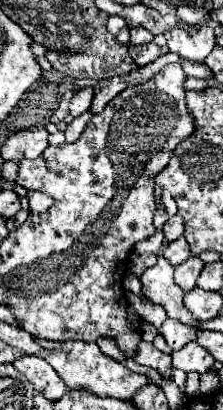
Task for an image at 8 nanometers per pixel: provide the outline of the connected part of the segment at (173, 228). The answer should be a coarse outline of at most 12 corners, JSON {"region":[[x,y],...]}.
{"region":[[172,216],[164,224],[164,236],[174,242],[182,236],[184,224],[180,216]]}

